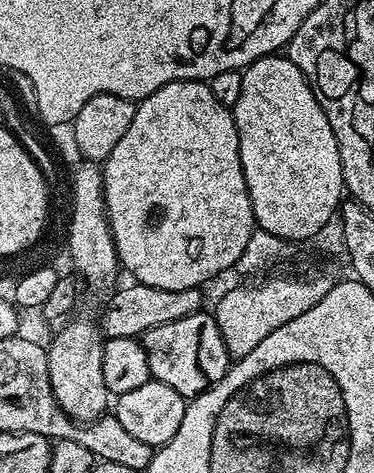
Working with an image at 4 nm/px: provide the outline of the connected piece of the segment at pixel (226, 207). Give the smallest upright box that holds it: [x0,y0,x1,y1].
[103,79,255,289]

